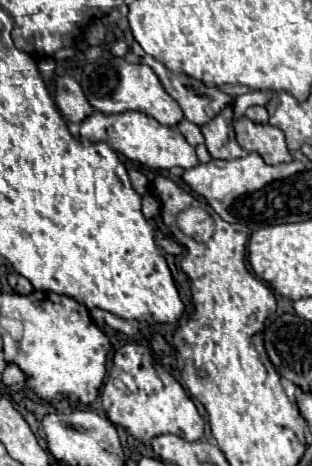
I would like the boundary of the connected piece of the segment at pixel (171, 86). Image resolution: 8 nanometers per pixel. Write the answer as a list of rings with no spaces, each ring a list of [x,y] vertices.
[[[151,55],[139,57],[139,63],[145,63],[155,71],[155,75],[163,83],[165,91],[183,109],[185,119],[195,125],[209,123],[231,101],[231,97],[225,95],[223,91],[219,91],[217,87],[205,85],[187,75],[177,75],[177,73],[169,71],[163,63],[153,59]]]

